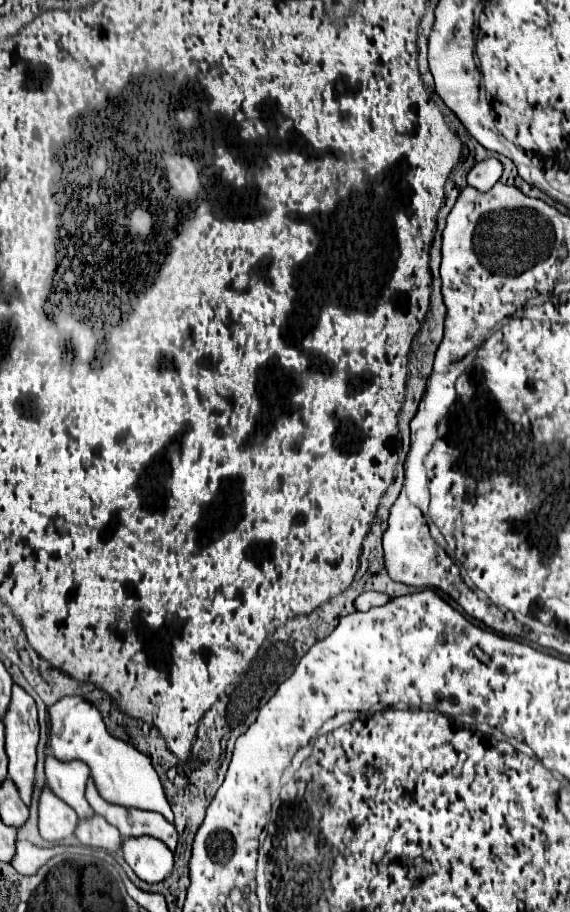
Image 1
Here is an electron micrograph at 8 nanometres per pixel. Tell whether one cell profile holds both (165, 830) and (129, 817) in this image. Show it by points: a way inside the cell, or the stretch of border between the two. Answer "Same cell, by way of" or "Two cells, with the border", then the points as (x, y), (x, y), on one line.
Same cell, by way of (137, 817)

